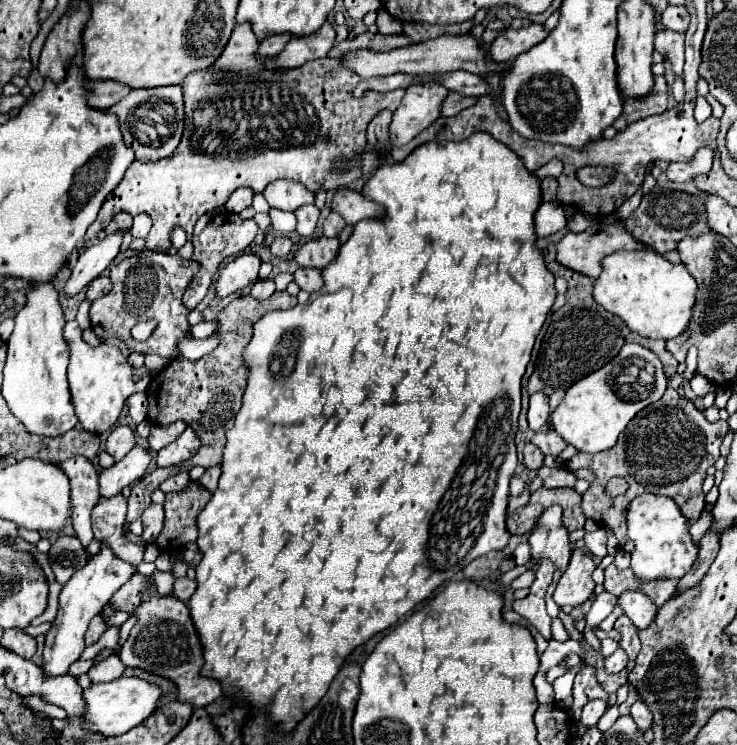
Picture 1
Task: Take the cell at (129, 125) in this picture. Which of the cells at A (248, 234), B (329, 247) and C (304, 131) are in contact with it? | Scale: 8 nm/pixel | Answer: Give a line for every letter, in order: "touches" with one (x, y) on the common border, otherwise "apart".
A: apart
B: apart
C: touches (181, 135)

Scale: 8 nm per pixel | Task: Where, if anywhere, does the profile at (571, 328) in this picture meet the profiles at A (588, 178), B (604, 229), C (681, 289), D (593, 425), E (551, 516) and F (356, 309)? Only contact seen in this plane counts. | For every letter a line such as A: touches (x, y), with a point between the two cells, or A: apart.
A: apart
B: touches (574, 270)
C: touches (608, 310)
D: touches (610, 360)
E: apart
F: touches (550, 270)

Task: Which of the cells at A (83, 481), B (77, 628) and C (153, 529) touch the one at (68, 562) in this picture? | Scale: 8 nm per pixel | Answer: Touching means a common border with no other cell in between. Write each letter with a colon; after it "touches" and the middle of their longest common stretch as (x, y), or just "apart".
A: touches (80, 540)
B: touches (74, 572)
C: apart

